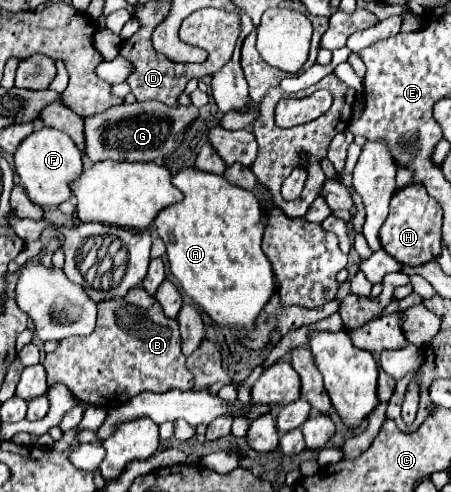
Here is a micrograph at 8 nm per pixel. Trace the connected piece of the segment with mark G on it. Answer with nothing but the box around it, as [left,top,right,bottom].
[86,102,198,162]

